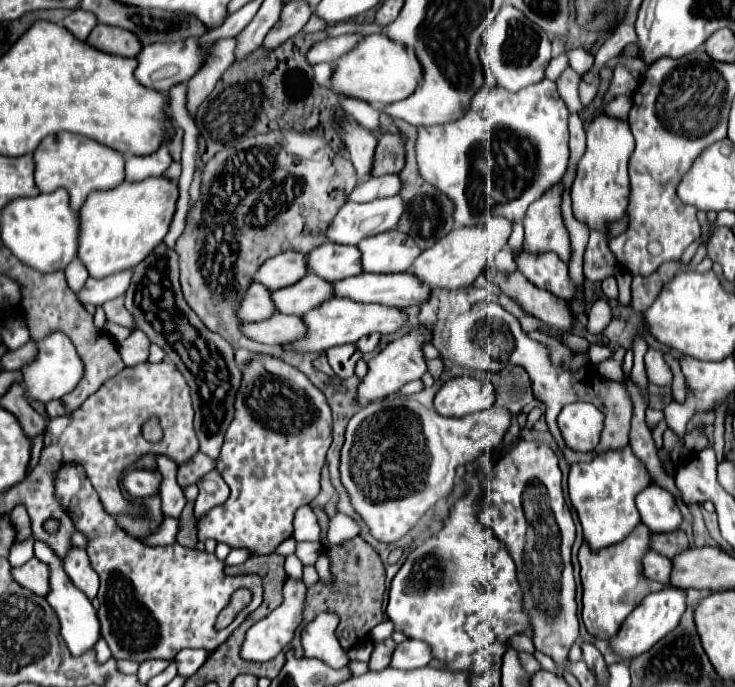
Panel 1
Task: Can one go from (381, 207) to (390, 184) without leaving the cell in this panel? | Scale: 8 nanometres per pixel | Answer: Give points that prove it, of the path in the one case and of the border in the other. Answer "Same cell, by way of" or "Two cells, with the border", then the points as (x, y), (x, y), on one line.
Two cells, with the border (349, 201), (369, 202), (375, 200), (376, 198), (387, 198), (388, 196), (393, 196), (400, 193)

